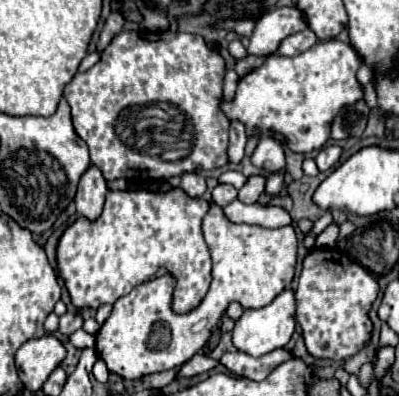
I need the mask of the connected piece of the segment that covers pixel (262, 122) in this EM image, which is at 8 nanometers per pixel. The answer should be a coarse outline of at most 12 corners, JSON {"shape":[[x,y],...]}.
{"shape":[[341,40],[269,56],[221,108],[247,134],[319,150],[365,94]]}

